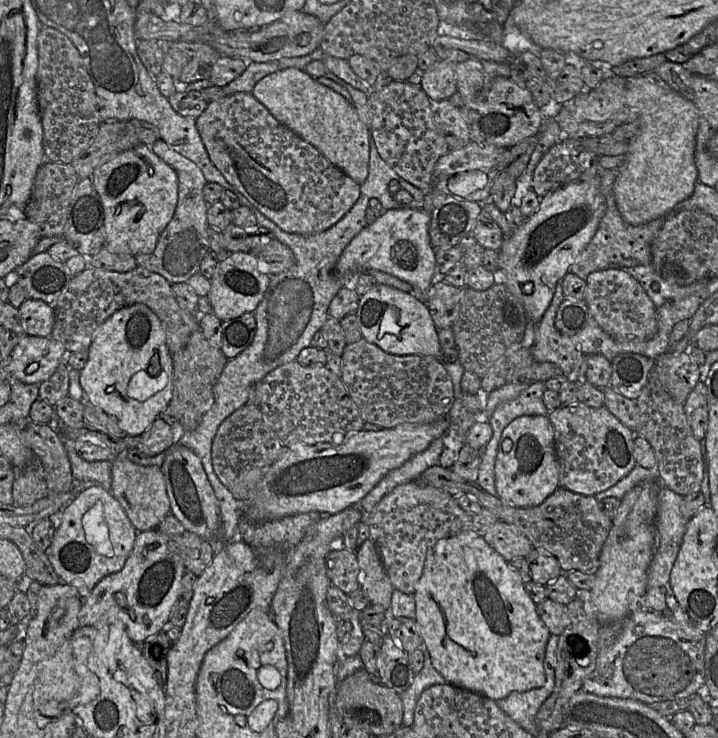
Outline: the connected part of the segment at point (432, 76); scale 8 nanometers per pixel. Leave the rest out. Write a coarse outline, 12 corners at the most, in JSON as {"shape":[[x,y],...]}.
{"shape":[[438,60],[420,87],[432,102],[457,92],[455,65]]}

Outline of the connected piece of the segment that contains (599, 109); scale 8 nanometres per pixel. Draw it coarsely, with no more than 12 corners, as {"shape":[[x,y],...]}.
{"shape":[[649,72],[585,88],[578,121],[624,107],[641,130],[613,184],[628,224],[692,195],[698,111]]}

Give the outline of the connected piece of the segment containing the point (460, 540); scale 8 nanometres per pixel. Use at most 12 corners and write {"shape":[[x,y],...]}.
{"shape":[[463,531],[427,552],[415,622],[447,683],[541,688],[551,636]]}

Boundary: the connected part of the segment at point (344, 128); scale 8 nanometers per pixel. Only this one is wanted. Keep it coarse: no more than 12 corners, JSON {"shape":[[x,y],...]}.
{"shape":[[297,68],[251,93],[359,185],[369,129],[352,102]]}

